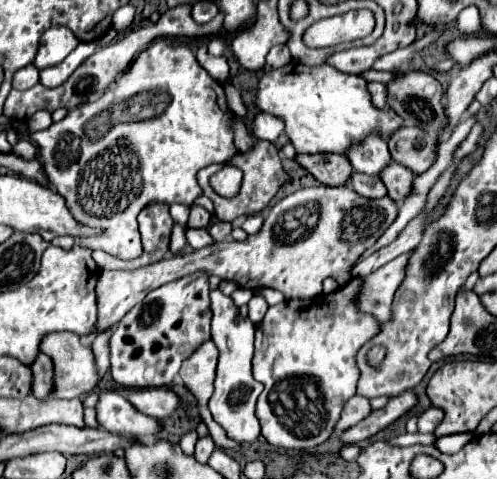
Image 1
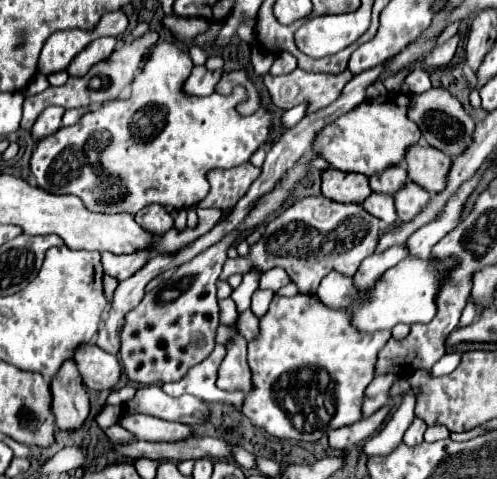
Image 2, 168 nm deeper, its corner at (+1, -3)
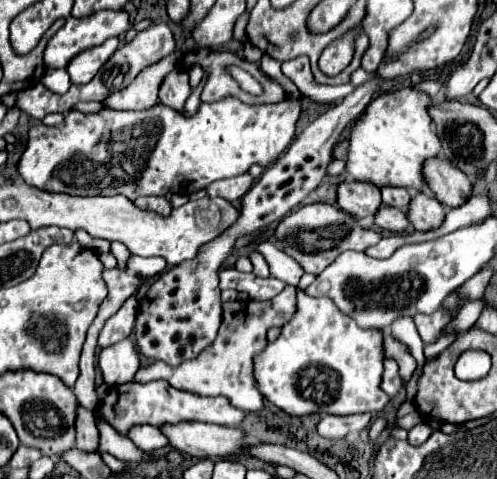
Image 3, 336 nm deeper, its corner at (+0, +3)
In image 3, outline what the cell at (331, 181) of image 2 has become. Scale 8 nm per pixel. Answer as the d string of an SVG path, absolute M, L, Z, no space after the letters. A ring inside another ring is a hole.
M342 182L338 186L338 206L356 218L374 216L382 206L380 188L366 182Z

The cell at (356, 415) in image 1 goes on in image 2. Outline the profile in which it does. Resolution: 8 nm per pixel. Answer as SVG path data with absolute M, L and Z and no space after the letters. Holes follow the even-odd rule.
M393 374L373 378L373 382L365 390L363 416L371 416L373 412L377 412L381 406L385 406L389 402L389 388L395 380L397 380L397 376L393 376Z

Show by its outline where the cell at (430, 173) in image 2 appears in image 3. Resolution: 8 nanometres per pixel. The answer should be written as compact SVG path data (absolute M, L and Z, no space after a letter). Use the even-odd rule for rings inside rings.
M428 160L424 166L424 178L436 200L448 208L458 208L472 196L472 180L448 160Z

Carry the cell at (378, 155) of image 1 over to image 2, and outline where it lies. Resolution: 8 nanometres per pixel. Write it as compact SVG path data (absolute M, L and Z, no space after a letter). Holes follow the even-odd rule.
M395 164L395 168L385 168L379 172L379 176L369 176L369 184L375 192L385 192L385 194L395 194L403 184L407 182L407 172L405 164Z

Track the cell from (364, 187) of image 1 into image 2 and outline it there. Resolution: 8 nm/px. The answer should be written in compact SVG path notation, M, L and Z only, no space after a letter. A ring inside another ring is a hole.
M373 192L371 196L367 196L367 200L363 200L361 206L363 206L369 214L377 216L379 220L383 220L387 226L391 226L391 224L397 222L393 196L383 196L381 192Z

